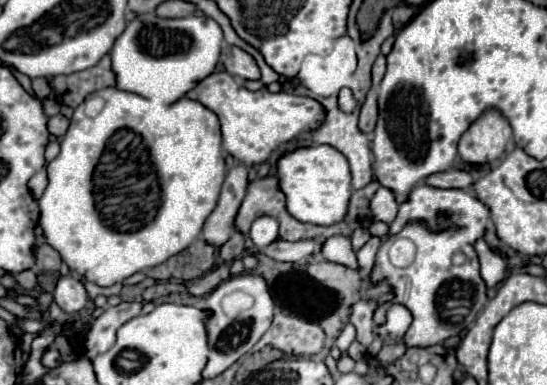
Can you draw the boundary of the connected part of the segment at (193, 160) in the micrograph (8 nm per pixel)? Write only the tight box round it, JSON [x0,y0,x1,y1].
[39,87,227,287]

